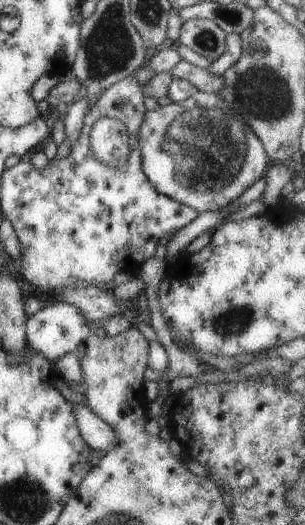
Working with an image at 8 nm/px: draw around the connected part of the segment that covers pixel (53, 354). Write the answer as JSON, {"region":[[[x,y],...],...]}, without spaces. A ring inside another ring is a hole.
{"region":[[[52,301],[46,308],[28,315],[25,323],[27,346],[54,364],[66,354],[75,353],[77,347],[93,332],[92,329],[88,328],[87,323],[90,322],[83,318],[73,305]]]}

